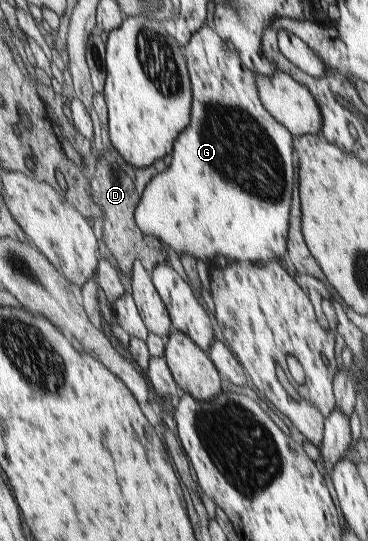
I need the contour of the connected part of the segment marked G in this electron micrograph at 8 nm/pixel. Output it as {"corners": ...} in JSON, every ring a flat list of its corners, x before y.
{"corners":[[203,26,190,40,189,45,182,47,185,60,187,61,187,71,189,79,193,81,193,93,195,93,195,107,193,107,193,121,175,142,175,153,173,153,172,164,167,171,156,175,146,187,138,207,136,209,136,222,141,231,146,236,156,237,163,243,171,247,177,255,191,255,196,259,201,259,205,263,214,263,217,255,222,255,228,261,238,262,250,261,256,263,268,263,271,261,287,260,288,242,290,237,289,213,292,210,292,199,294,198,294,187,298,179,296,149,294,146,295,136,282,124,275,119,270,111,267,111,258,90,257,75,251,71,238,52,231,51,231,47,225,40,211,27]]}

